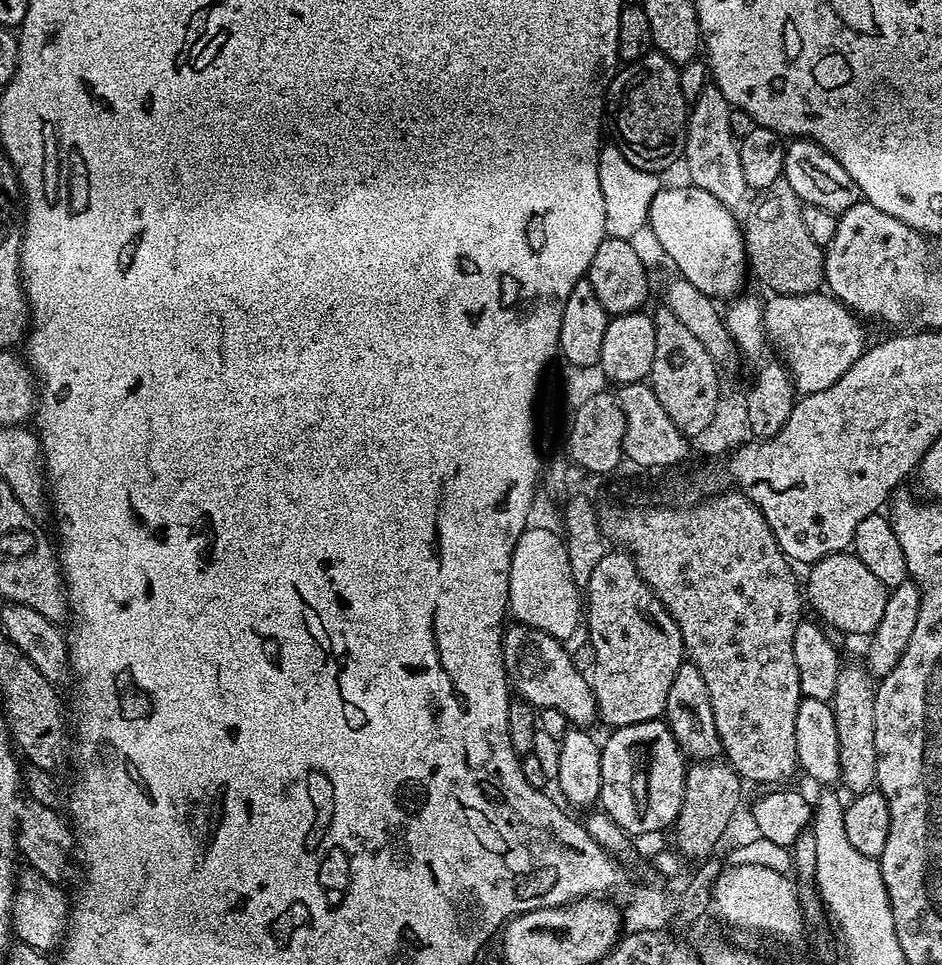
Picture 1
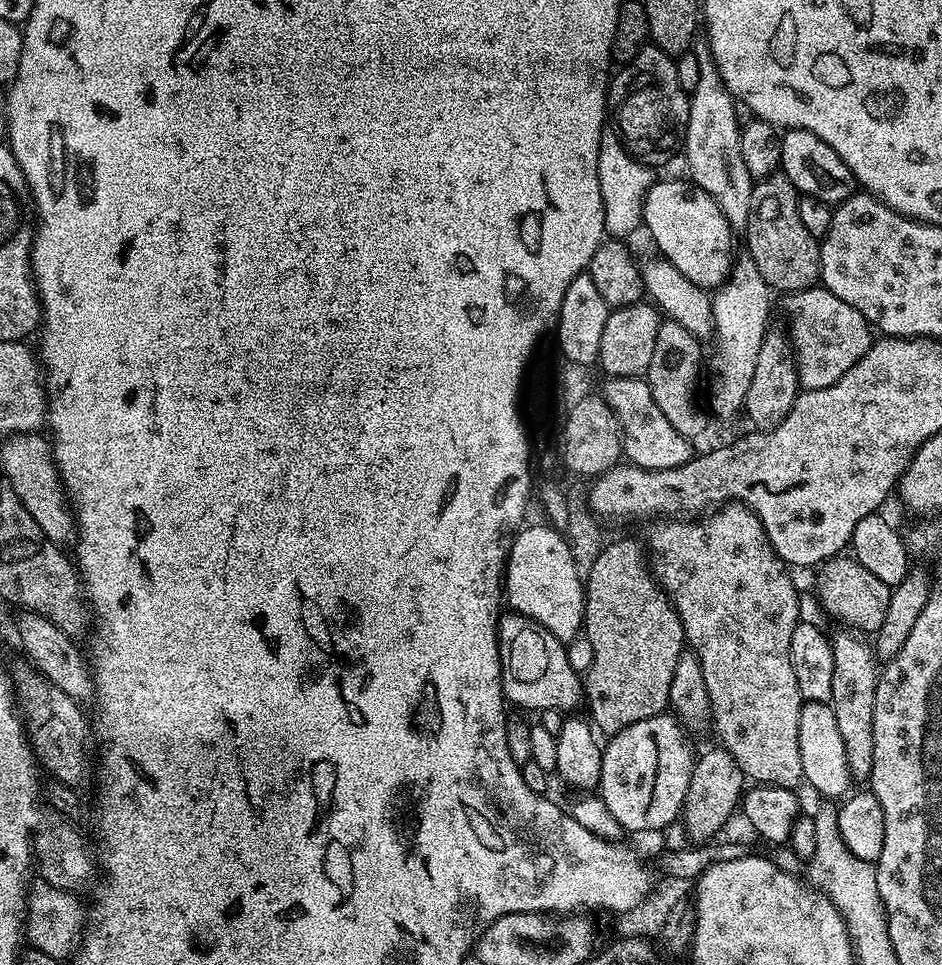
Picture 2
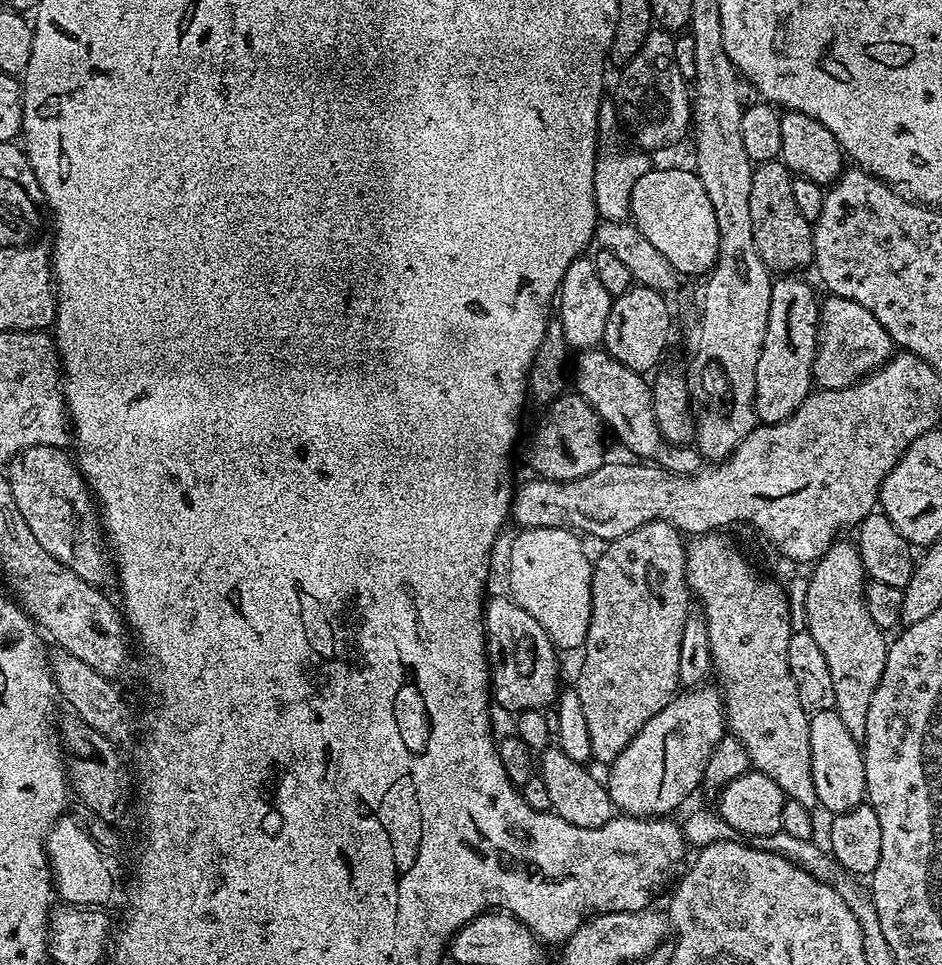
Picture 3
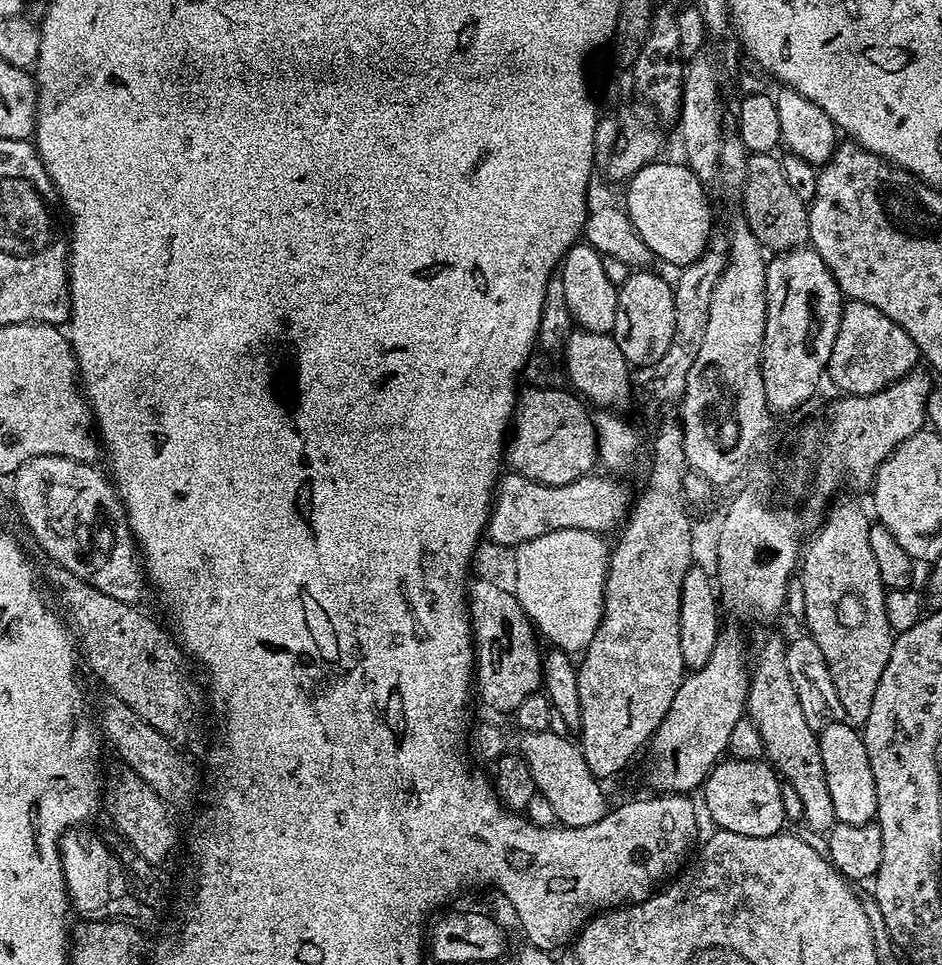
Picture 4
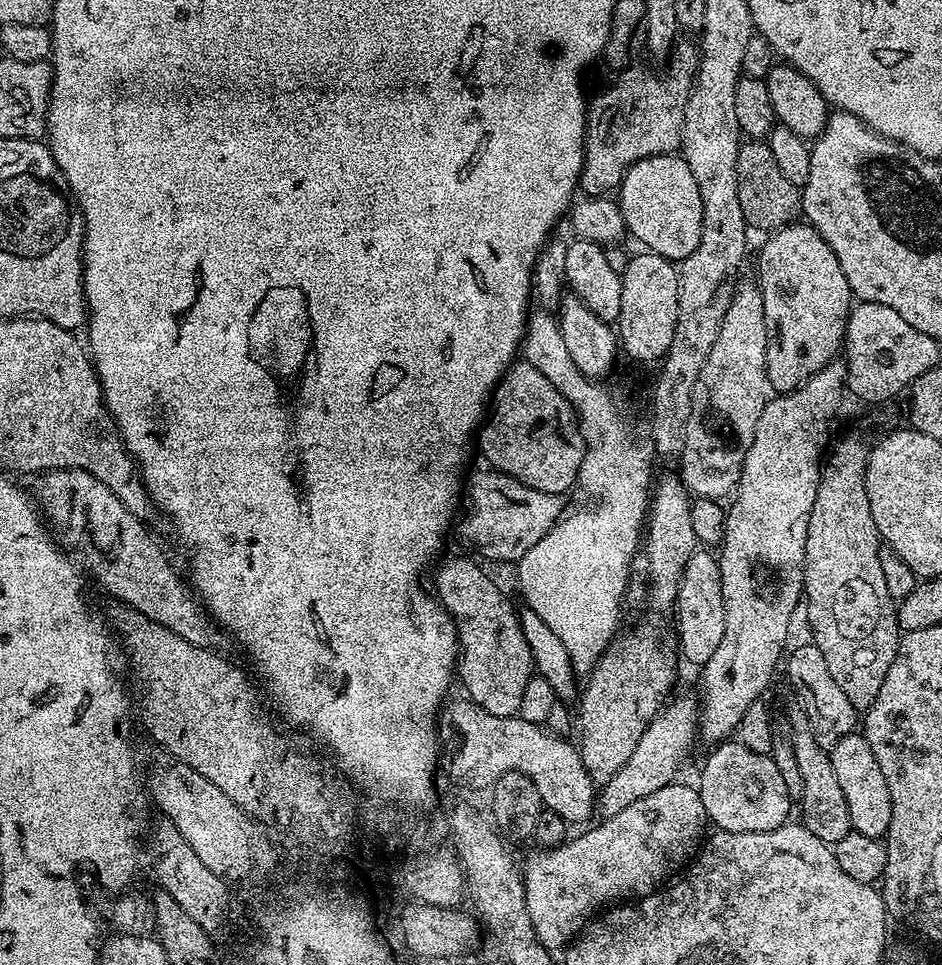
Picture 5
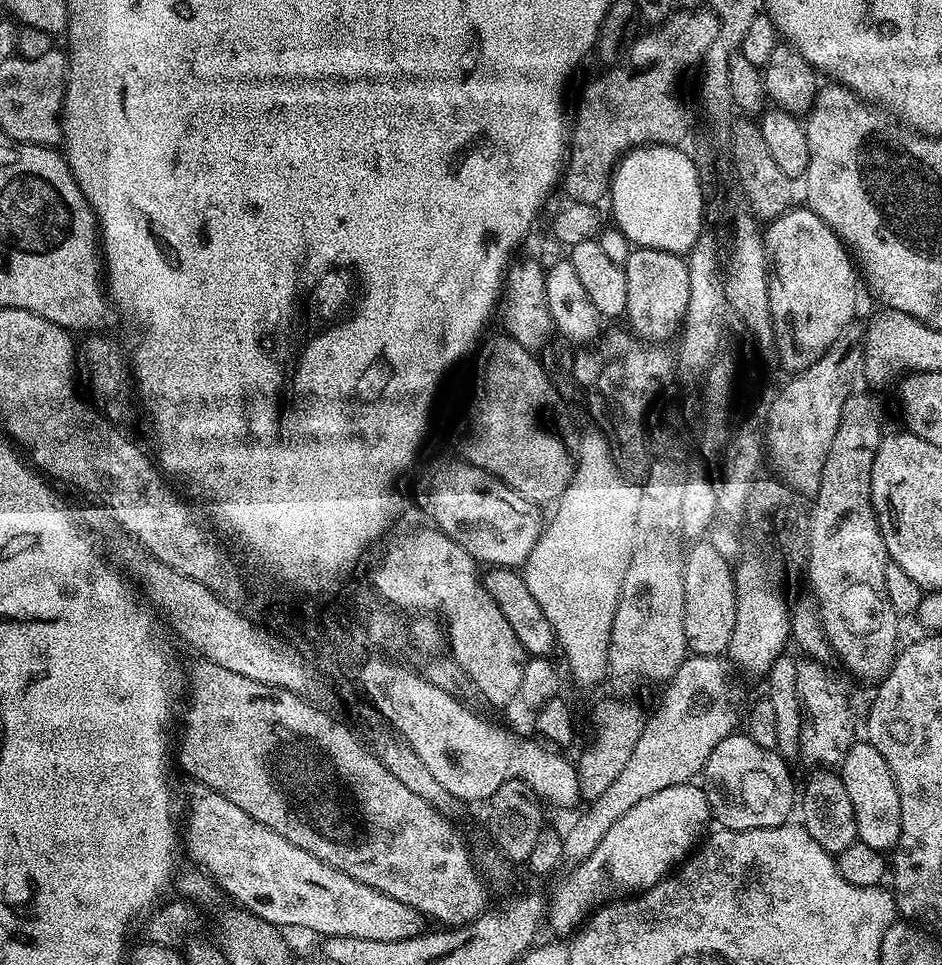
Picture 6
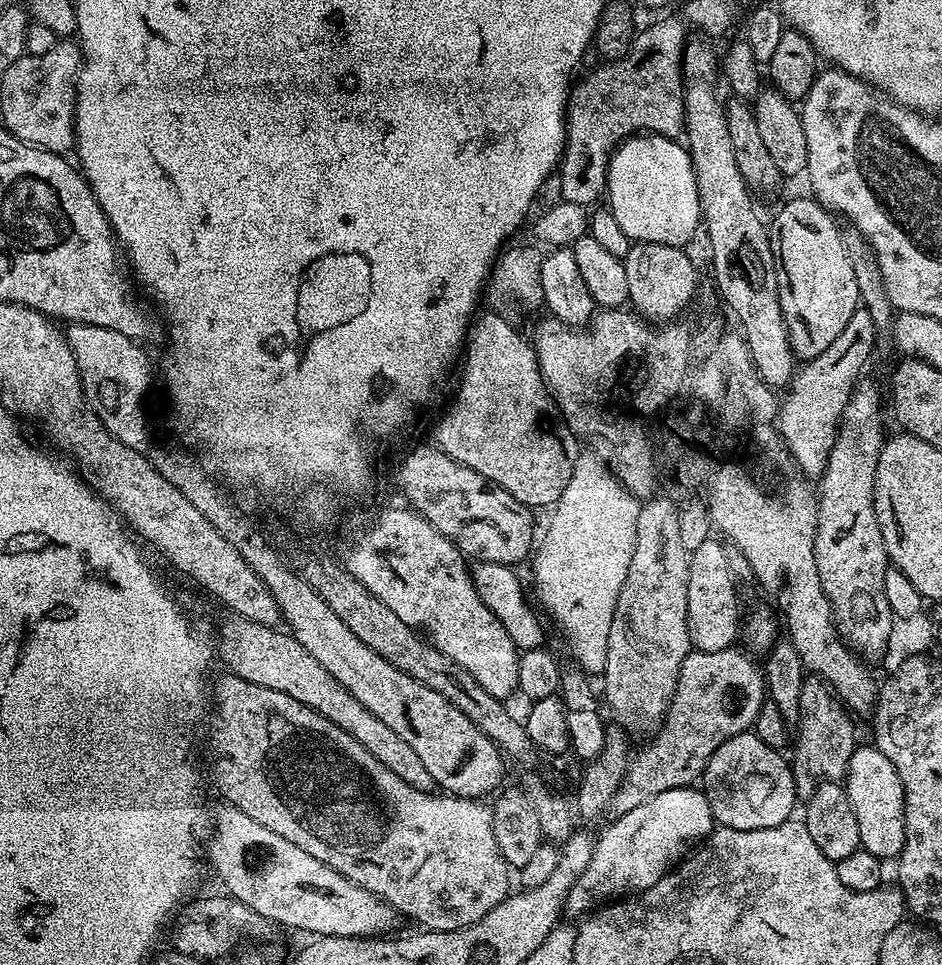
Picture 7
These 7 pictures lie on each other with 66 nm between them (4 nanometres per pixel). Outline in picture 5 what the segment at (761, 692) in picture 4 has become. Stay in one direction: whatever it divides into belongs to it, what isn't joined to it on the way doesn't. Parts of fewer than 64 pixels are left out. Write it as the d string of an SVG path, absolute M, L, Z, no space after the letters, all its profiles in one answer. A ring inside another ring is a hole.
M799 710L793 712L792 720L790 719L792 745L794 746L794 758L798 758L798 771L802 774L802 786L804 787L802 823L810 830L810 834L814 834L814 838L818 838L824 844L834 846L842 842L842 838L846 838L846 834L852 831L850 810L846 810L846 797L842 795L842 786L834 774L829 749L823 748L816 741L816 733L812 731L803 712Z

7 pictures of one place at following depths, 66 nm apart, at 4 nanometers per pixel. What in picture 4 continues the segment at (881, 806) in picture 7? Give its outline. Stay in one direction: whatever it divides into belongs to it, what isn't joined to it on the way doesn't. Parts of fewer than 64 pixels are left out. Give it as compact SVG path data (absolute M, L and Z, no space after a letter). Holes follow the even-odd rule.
M828 722L819 729L822 770L826 774L826 790L830 790L830 802L834 802L834 812L841 824L871 824L876 819L878 794L874 786L874 774L870 770L870 758L866 754L863 735L847 722Z

